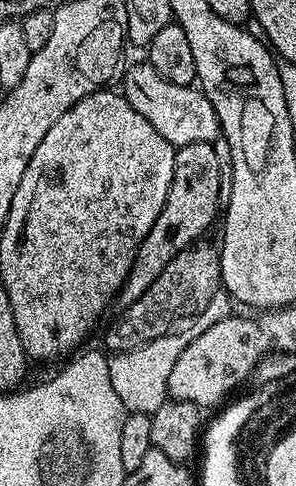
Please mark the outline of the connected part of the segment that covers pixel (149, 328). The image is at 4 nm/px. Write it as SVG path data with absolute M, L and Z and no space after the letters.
M195 243L189 245L172 258L168 267L160 271L156 283L148 287L134 303L121 314L122 321L114 321L106 329L105 348L111 354L123 353L129 349L140 347L144 343L152 343L152 339L160 339L164 335L184 333L197 322L198 316L212 303L212 299L222 284L222 268L220 253L210 245Z

